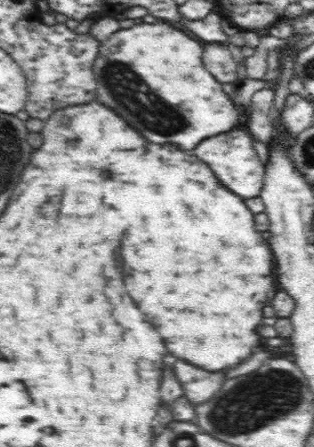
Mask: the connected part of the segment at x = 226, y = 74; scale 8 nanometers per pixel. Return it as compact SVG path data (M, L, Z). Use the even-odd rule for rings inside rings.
M208 43L203 47L203 64L205 68L221 83L227 82L236 84L237 64L227 45L219 43Z

